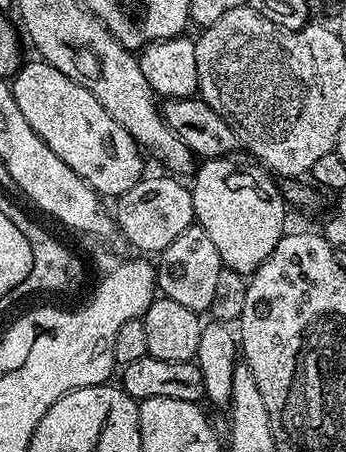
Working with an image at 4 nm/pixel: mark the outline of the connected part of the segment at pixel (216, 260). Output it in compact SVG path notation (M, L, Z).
M198 223L191 225L165 251L158 254L155 280L160 294L173 303L181 303L181 307L189 307L189 311L200 315L206 314L213 303L213 295L217 291L217 279L225 268L221 255L217 255L217 246L213 239L205 235Z

